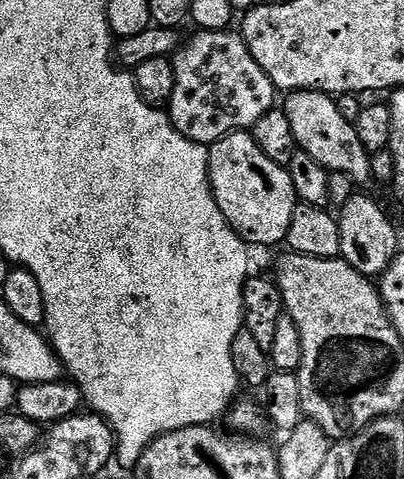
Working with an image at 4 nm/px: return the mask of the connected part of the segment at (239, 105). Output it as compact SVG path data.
M221 29L215 33L198 31L193 35L172 57L176 87L168 112L180 135L209 147L229 133L253 130L256 119L275 108L276 90L237 32Z

